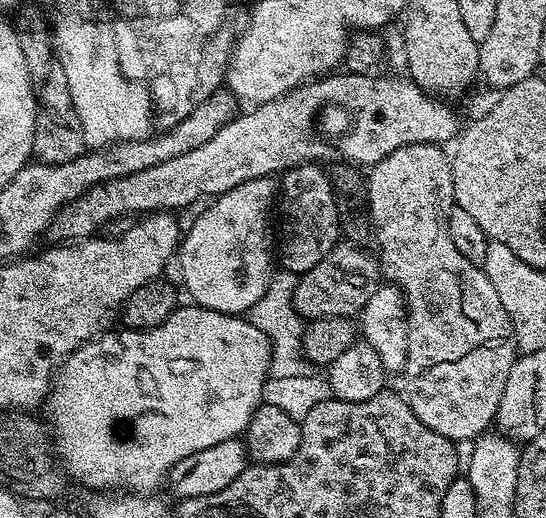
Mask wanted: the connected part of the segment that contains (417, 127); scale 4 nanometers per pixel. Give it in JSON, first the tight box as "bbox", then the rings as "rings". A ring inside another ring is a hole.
{"bbox":[49,73,461,241],"rings":[[[331,73],[326,77],[316,78],[314,81],[308,81],[302,87],[294,87],[289,93],[285,93],[281,97],[277,97],[273,101],[265,101],[258,105],[252,106],[252,111],[236,114],[235,118],[231,119],[222,127],[217,129],[217,133],[213,133],[213,137],[209,137],[209,141],[205,141],[205,145],[201,145],[198,149],[189,149],[189,153],[181,153],[181,157],[173,157],[170,161],[161,161],[161,165],[152,165],[149,169],[141,169],[141,173],[133,173],[129,177],[117,177],[110,179],[104,183],[98,183],[96,187],[91,187],[81,197],[77,197],[67,207],[62,207],[61,210],[55,214],[51,221],[49,228],[49,235],[52,235],[52,240],[55,241],[78,241],[80,239],[90,239],[96,233],[102,232],[103,226],[109,221],[113,221],[122,215],[134,215],[136,217],[146,216],[148,213],[157,211],[166,211],[168,213],[178,212],[180,209],[185,209],[191,202],[199,197],[205,197],[206,194],[223,195],[229,189],[237,189],[237,185],[245,185],[245,181],[253,181],[257,177],[265,177],[270,175],[272,177],[278,176],[280,173],[287,171],[291,167],[300,167],[303,163],[318,163],[320,165],[327,165],[330,159],[339,159],[335,161],[342,161],[347,165],[358,165],[363,169],[370,169],[376,163],[380,163],[385,157],[389,157],[389,153],[393,153],[397,149],[401,149],[405,145],[413,145],[414,143],[437,143],[440,145],[447,145],[452,142],[460,134],[461,122],[455,116],[455,111],[450,107],[450,102],[444,101],[442,98],[436,97],[429,91],[423,91],[415,84],[411,78],[399,75],[383,75],[384,73],[372,73],[369,75],[352,75],[350,73]]]}

